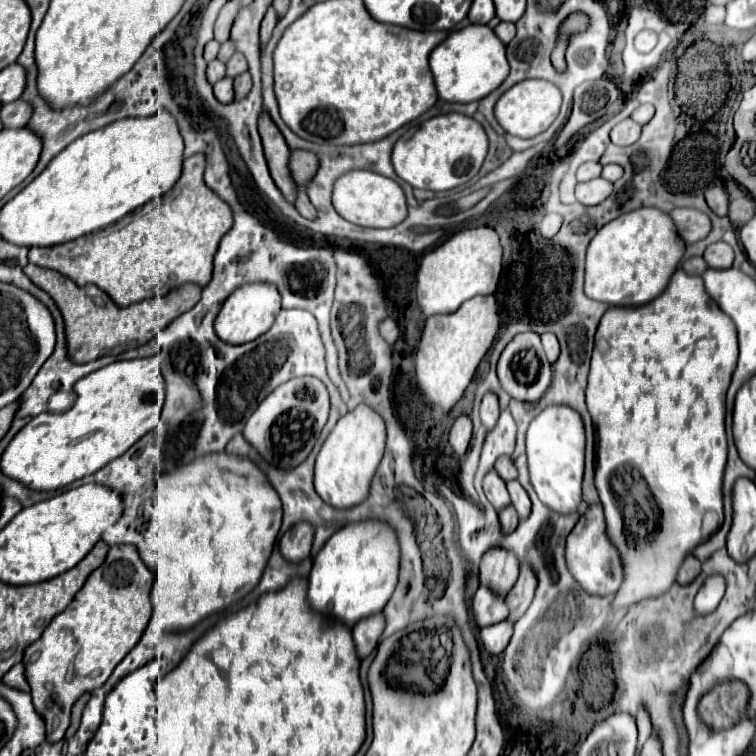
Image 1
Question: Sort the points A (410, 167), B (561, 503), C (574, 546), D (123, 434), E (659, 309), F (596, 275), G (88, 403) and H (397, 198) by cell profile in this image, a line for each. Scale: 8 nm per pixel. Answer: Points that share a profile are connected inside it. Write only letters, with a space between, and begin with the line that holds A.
A
B
C
D G
E
F
H

